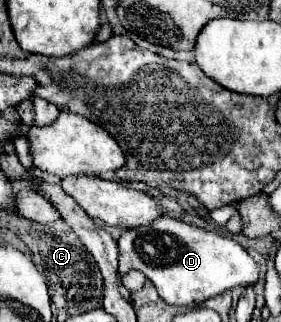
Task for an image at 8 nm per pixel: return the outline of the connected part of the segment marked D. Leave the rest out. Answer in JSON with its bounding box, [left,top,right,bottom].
[118,214,258,306]

